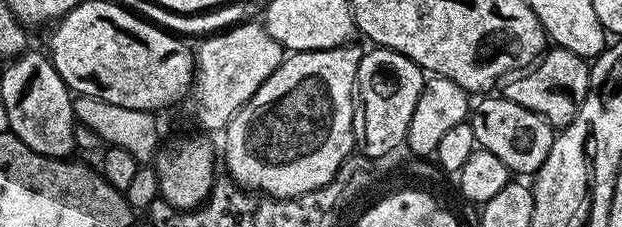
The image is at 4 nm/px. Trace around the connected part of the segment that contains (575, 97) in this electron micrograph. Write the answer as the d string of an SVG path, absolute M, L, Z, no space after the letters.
M550 47L528 70L504 81L503 95L505 99L519 102L519 106L539 114L554 130L560 130L575 118L580 104L591 92L590 65L590 61L579 54L571 54L571 50Z

